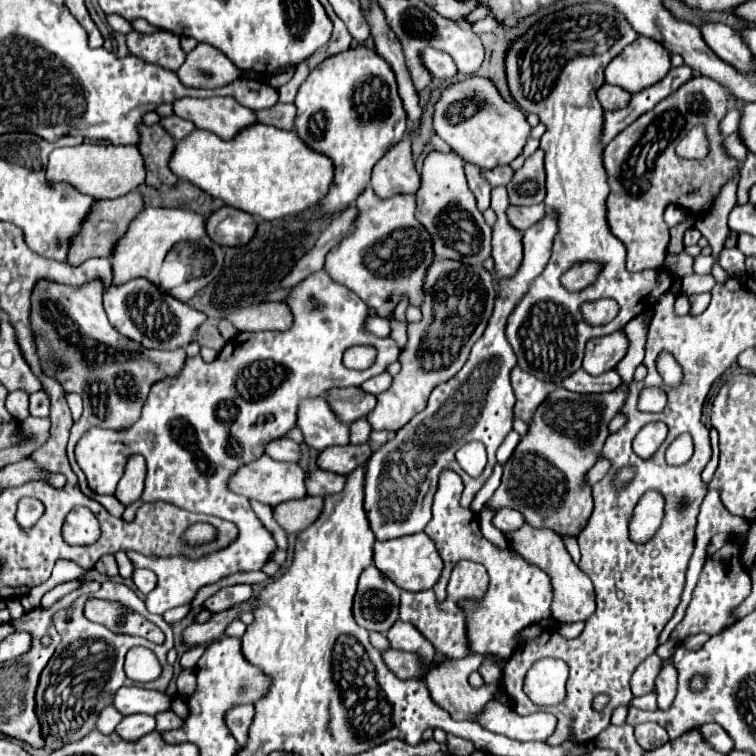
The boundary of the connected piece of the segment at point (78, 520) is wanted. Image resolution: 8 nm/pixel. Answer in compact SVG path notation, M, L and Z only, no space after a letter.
M73 508L67 514L65 526L63 526L63 536L69 544L91 544L95 538L99 538L99 526L97 518L91 514L87 508Z

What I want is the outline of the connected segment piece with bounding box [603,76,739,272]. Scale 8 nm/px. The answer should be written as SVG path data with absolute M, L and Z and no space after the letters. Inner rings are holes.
M693 76L679 90L675 90L675 94L669 94L667 98L663 98L663 102L659 102L647 114L641 114L631 126L627 126L627 130L619 132L605 146L603 166L605 166L607 182L611 188L611 192L607 196L607 222L609 222L611 234L622 241L627 248L627 266L631 266L631 270L639 272L645 268L661 268L663 266L663 260L667 254L667 244L669 244L669 228L663 220L663 210L669 204L681 206L691 214L703 214L713 206L721 186L739 170L739 162L725 156L725 152L721 148L723 138L717 128L719 120L727 114L727 98L729 98L727 90L723 86L719 86L717 82L713 82L711 78ZM697 124L703 124L707 130L707 140L709 140L707 158L701 158L701 160L679 158L675 154L675 146L679 144L683 134L687 134L687 130L691 130L691 126L697 126Z

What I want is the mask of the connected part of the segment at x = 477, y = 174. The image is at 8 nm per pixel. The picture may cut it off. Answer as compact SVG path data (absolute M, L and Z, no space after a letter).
M465 164L465 176L467 176L467 182L469 182L471 192L477 198L479 210L485 212L489 208L489 192L491 192L489 182L481 176L481 170L477 166L473 166L473 164Z

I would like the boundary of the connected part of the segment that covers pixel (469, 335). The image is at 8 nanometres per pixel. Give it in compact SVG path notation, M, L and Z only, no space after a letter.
M435 258L423 284L423 318L407 326L407 344L401 348L401 372L393 376L391 386L377 396L377 406L367 420L373 430L399 430L427 406L431 390L453 378L467 362L469 348L487 328L491 306L495 302L493 276L483 266L471 266L455 260Z

